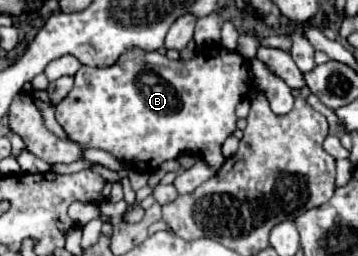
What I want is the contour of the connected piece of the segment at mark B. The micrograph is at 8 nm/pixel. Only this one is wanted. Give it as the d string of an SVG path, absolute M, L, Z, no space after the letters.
M223 46L199 50L191 60L169 60L159 52L127 50L109 68L81 66L75 74L73 90L55 108L57 122L71 140L81 142L85 148L107 150L133 170L155 172L161 162L187 152L205 158L213 170L219 170L225 162L221 146L235 132L235 108L247 96L249 88L251 82L247 74L247 60Z

